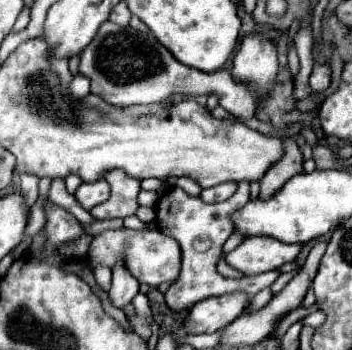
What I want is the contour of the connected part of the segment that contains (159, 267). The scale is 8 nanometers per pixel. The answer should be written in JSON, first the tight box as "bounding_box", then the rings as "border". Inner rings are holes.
{"bounding_box":[90,230,180,286],"border":[[[104,230],[102,234],[94,236],[90,250],[90,262],[112,266],[116,260],[124,260],[126,268],[148,286],[158,286],[162,282],[172,282],[180,274],[180,246],[170,236],[164,236],[160,230]]]}

